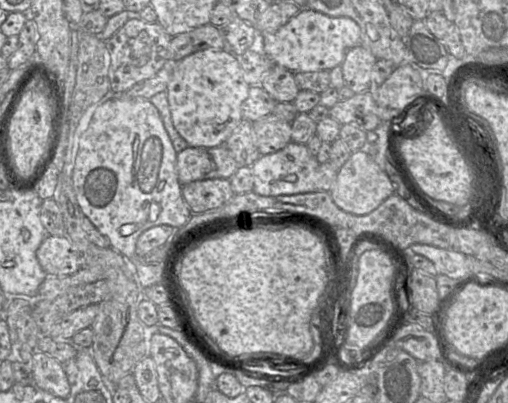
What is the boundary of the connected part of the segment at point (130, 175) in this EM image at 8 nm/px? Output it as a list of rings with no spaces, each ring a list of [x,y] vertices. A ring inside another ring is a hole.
[[[115,95],[111,99],[99,101],[97,104],[89,107],[79,121],[78,155],[72,172],[72,180],[78,204],[82,212],[89,218],[98,231],[109,239],[111,247],[128,259],[137,259],[136,243],[143,232],[159,225],[181,228],[187,224],[192,216],[192,212],[182,196],[182,186],[178,180],[176,162],[177,151],[173,147],[158,109],[149,99]]]

